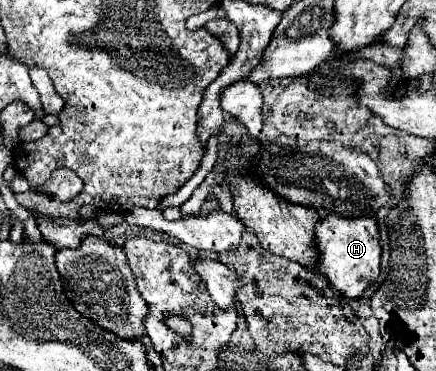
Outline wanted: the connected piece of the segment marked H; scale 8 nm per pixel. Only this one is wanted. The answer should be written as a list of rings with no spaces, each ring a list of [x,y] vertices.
[[[328,214],[320,224],[316,224],[316,246],[320,252],[318,268],[324,272],[328,282],[348,300],[360,298],[368,286],[378,280],[380,274],[380,232],[378,232],[378,218],[364,216],[364,218],[344,218],[336,214]]]

